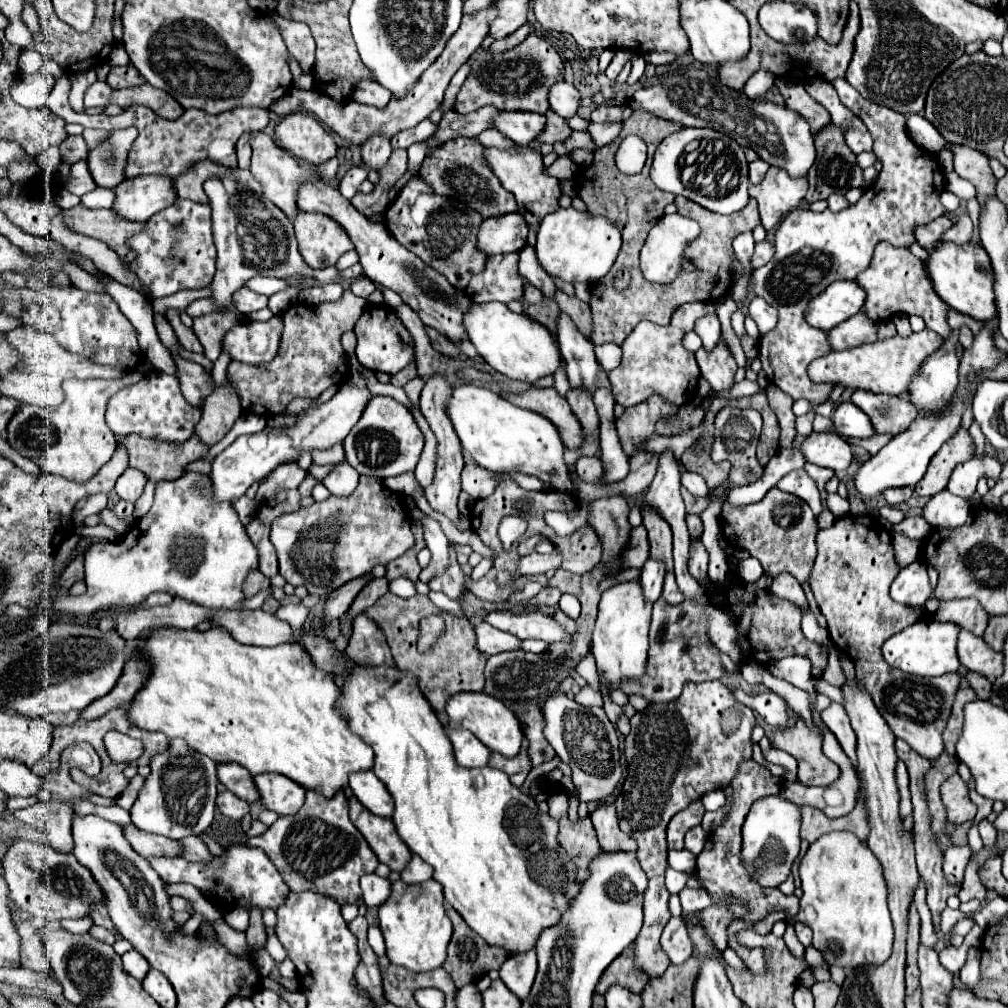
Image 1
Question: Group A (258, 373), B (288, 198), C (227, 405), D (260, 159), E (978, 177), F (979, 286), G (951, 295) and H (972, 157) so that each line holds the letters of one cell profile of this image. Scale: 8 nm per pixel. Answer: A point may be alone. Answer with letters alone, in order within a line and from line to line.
A
B D
C
E H
F G

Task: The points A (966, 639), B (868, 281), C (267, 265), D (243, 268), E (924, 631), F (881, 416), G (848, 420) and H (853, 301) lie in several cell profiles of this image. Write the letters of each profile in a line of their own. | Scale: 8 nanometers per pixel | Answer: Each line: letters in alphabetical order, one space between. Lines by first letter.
A
B
C D
E
F
G
H

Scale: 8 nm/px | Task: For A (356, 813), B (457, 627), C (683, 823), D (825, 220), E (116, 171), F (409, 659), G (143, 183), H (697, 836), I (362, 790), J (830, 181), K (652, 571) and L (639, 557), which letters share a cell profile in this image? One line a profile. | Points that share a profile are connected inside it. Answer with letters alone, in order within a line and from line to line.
A
B F
C
D
E
G
H
I
J
K
L

